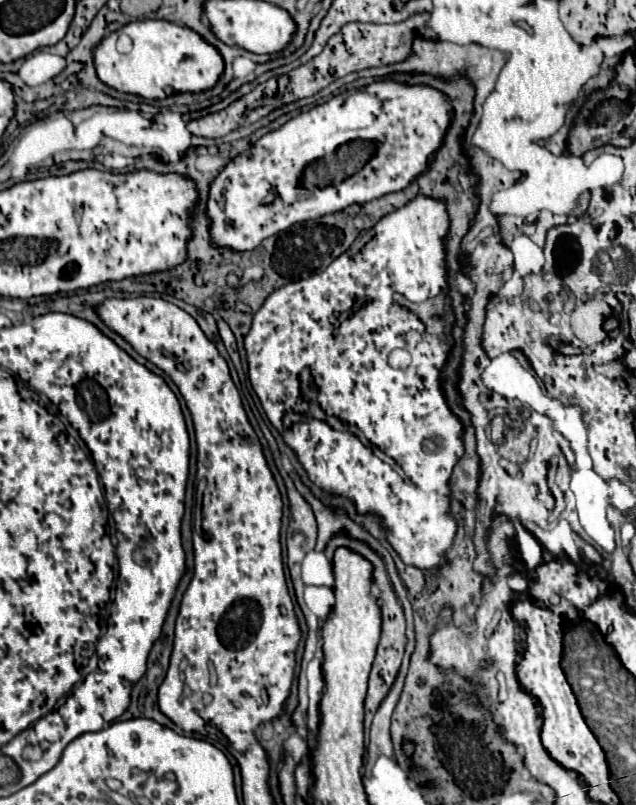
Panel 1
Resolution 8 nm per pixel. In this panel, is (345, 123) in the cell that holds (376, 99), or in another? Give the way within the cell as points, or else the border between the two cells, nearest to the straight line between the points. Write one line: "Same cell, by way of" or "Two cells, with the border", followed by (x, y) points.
Same cell, by way of (360, 108)

